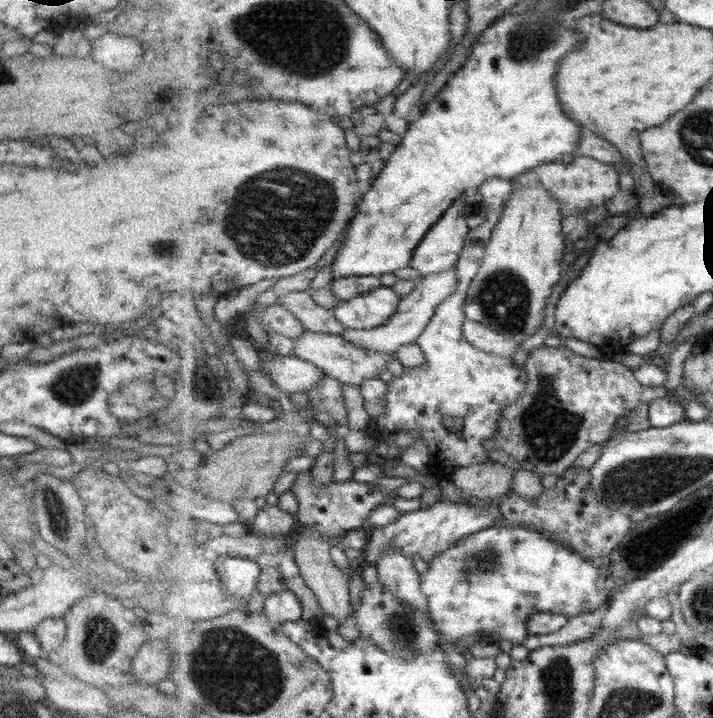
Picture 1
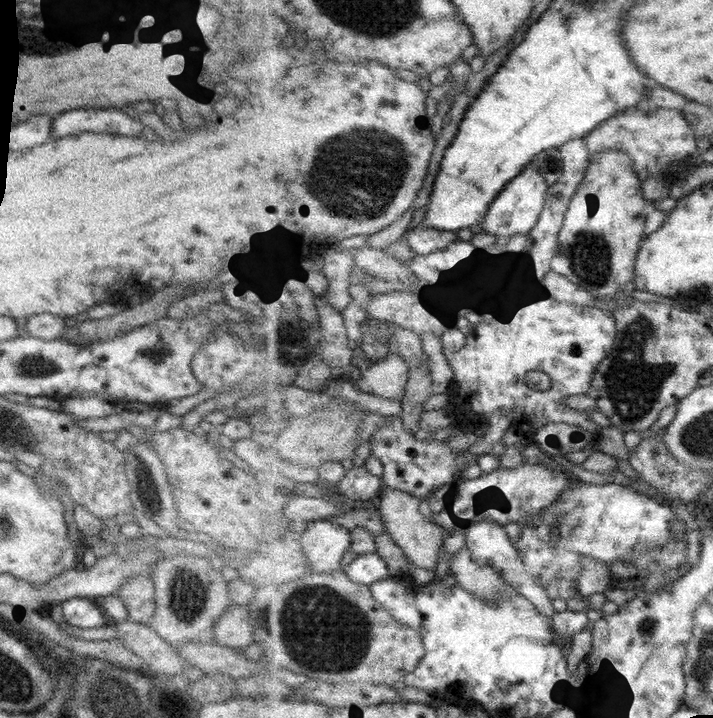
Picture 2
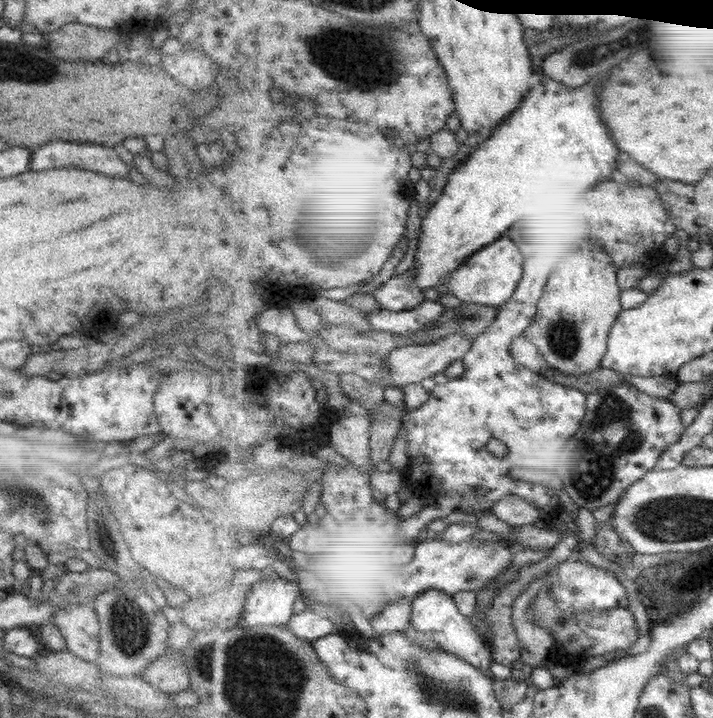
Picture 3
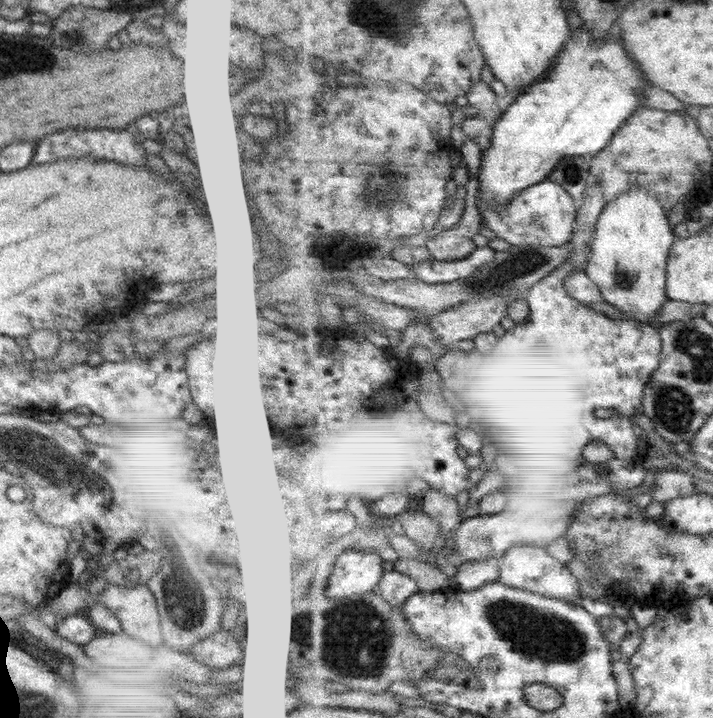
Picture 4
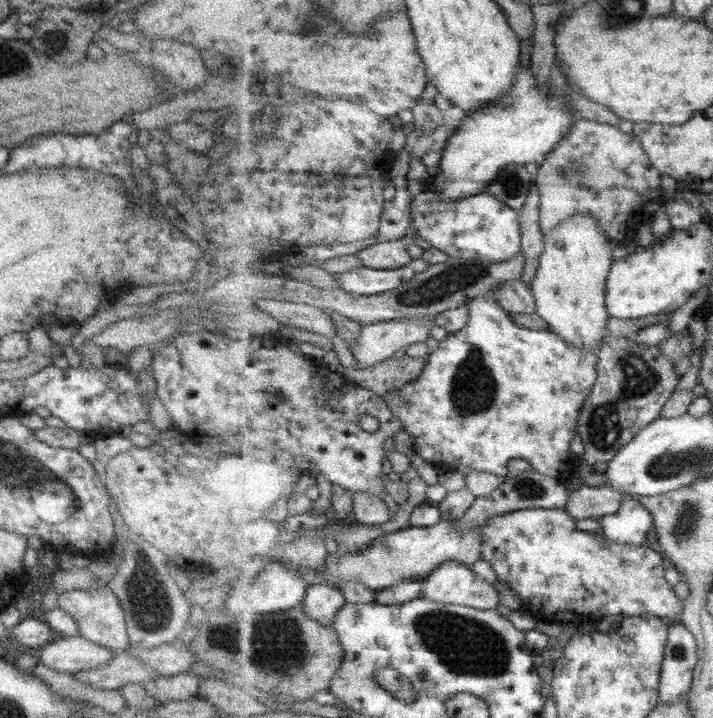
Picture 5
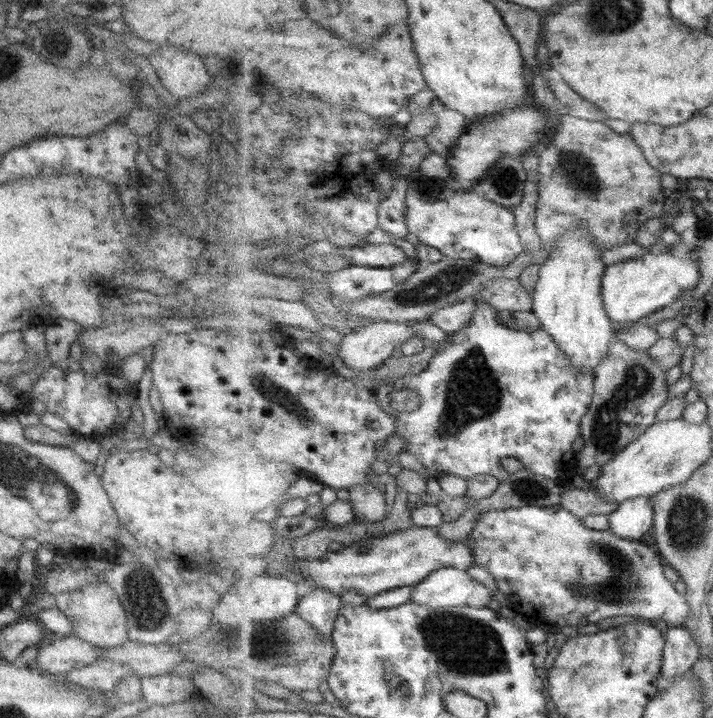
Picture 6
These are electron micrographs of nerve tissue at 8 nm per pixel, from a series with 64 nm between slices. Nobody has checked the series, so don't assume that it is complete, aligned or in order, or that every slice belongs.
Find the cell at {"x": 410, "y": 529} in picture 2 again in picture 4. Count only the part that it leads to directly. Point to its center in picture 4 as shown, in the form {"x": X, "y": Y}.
{"x": 443, "y": 509}

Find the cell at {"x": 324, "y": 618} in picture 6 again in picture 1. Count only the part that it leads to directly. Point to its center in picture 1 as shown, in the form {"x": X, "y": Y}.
{"x": 283, "y": 607}

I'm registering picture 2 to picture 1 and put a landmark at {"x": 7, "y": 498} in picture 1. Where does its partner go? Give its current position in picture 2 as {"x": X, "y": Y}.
{"x": 94, "y": 463}

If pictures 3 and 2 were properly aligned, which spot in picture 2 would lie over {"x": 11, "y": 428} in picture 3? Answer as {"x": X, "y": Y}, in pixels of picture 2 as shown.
{"x": 48, "y": 400}

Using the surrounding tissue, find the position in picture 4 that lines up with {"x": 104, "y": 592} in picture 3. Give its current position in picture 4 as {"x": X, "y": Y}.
{"x": 160, "y": 572}

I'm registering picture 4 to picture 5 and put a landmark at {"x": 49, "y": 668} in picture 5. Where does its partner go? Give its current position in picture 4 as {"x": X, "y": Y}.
{"x": 85, "y": 665}

